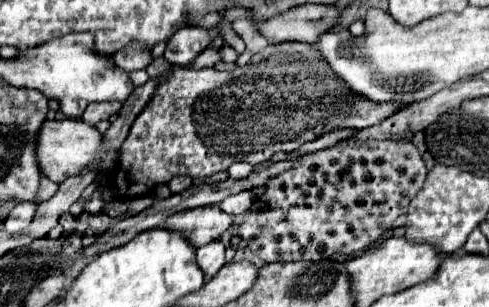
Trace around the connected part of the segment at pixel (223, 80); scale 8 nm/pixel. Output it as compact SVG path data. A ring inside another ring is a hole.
M280 42L278 44L278 50L264 50L262 52L262 60L250 60L246 66L242 68L236 68L232 72L218 72L214 68L204 68L204 70L192 70L192 68L178 68L172 72L172 76L168 76L160 88L156 90L156 96L152 98L152 102L140 112L140 116L134 120L132 128L130 128L130 134L128 138L124 140L122 144L122 150L120 150L120 168L117 174L115 174L114 191L120 197L136 198L136 196L142 196L142 194L148 194L148 190L152 190L156 184L166 184L170 182L174 176L190 176L190 178L206 178L214 172L222 172L222 170L228 170L234 162L250 162L250 164L262 164L266 162L272 154L276 152L284 152L284 154L290 154L290 152L296 152L304 142L310 142L310 140L316 140L320 138L322 134L328 134L328 132L334 132L334 130L342 130L342 128L356 128L356 130L362 130L362 128L368 128L368 126L374 126L374 124L380 124L382 120L386 120L388 116L392 116L394 112L398 112L400 108L404 108L402 102L372 102L368 100L366 96L360 96L360 94L352 94L352 90L334 74L334 70L328 66L328 62L320 56L318 48L314 44L304 44L304 42Z

